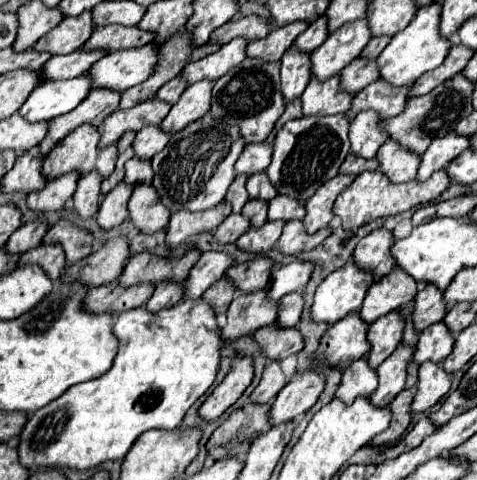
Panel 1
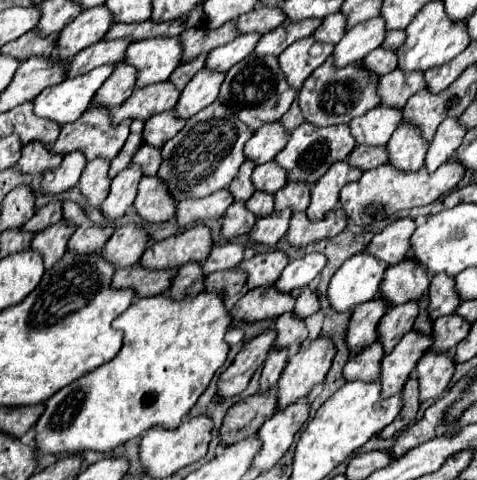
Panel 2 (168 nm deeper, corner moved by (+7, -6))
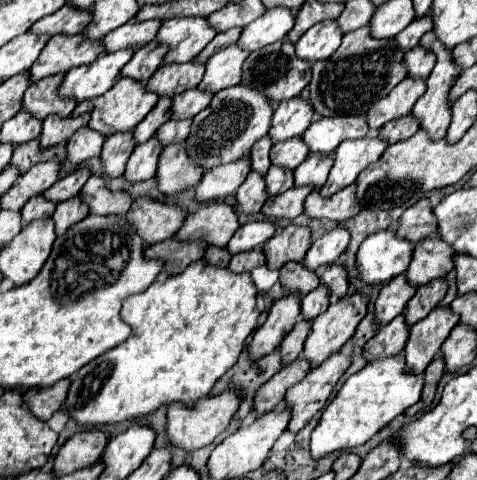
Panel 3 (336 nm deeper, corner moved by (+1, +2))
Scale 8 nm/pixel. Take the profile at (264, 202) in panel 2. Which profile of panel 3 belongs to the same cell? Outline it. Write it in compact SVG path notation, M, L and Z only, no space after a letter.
M271 166L267 176L265 176L265 182L267 182L267 194L277 196L293 186L293 172L283 170L279 166Z

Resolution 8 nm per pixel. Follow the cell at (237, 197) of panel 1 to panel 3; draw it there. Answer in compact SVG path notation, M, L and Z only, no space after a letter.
M265 136L265 138L261 138L255 146L253 146L253 150L251 150L251 170L253 172L259 172L261 176L265 176L267 174L267 170L269 170L269 166L271 166L271 162L269 162L269 150L271 150L271 140L269 140L269 136Z

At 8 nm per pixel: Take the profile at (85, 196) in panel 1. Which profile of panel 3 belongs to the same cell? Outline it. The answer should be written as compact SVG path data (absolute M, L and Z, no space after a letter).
M133 132L107 136L103 150L101 150L101 166L109 178L119 178L125 172L125 164L135 148L135 142L131 140Z

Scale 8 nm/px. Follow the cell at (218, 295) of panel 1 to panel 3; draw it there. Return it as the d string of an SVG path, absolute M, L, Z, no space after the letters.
M255 248L255 250L249 250L249 252L239 252L235 254L231 260L229 260L229 270L231 272L251 272L259 266L265 264L265 256L263 256L263 250L261 248Z

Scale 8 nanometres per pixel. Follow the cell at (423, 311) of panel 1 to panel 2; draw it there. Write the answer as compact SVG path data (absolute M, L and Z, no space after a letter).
M433 276L429 286L429 314L431 320L453 314L457 306L461 304L461 296L457 296L455 290L455 278L453 276Z

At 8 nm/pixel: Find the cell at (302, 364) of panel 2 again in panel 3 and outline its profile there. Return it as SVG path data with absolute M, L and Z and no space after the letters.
M351 294L329 304L327 312L313 320L311 334L307 336L301 352L301 356L309 360L311 370L341 350L341 346L353 336L365 312L367 298L361 294Z

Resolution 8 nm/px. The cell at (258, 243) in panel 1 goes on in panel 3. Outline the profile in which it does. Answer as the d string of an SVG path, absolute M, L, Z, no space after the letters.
M289 188L287 192L279 196L271 196L273 200L265 202L261 212L267 218L285 218L293 220L299 214L303 214L303 200L311 192L311 188Z

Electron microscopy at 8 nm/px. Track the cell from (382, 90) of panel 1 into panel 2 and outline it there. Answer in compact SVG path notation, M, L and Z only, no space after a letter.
M395 68L393 72L381 76L377 92L383 100L381 104L391 108L403 108L407 100L423 88L425 88L423 72L401 72L399 68Z

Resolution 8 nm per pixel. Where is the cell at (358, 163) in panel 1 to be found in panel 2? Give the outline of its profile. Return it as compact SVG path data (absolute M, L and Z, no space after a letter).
M355 146L355 150L349 154L347 162L351 166L357 166L363 172L367 172L371 168L377 168L377 166L389 162L389 154L385 152L385 146L379 146L379 148L373 148L373 146Z

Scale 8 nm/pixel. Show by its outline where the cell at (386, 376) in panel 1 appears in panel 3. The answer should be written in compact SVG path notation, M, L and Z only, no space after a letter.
M435 308L429 316L411 326L403 350L407 374L421 374L427 368L455 324L457 320L449 308Z

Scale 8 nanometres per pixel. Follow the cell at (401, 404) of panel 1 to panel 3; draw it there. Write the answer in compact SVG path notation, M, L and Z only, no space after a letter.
M437 354L433 358L433 362L425 368L423 372L423 378L425 378L425 386L423 386L423 392L421 392L421 398L419 398L419 404L413 404L411 408L407 408L405 416L413 418L415 414L419 414L421 410L427 410L429 404L433 402L433 396L435 396L435 390L437 390L437 384L443 376L443 358Z

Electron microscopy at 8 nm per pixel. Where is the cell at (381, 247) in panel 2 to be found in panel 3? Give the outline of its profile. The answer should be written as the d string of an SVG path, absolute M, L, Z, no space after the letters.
M421 198L417 204L407 208L399 220L397 238L403 238L411 244L431 236L435 232L435 216L431 216L431 202L429 198Z

